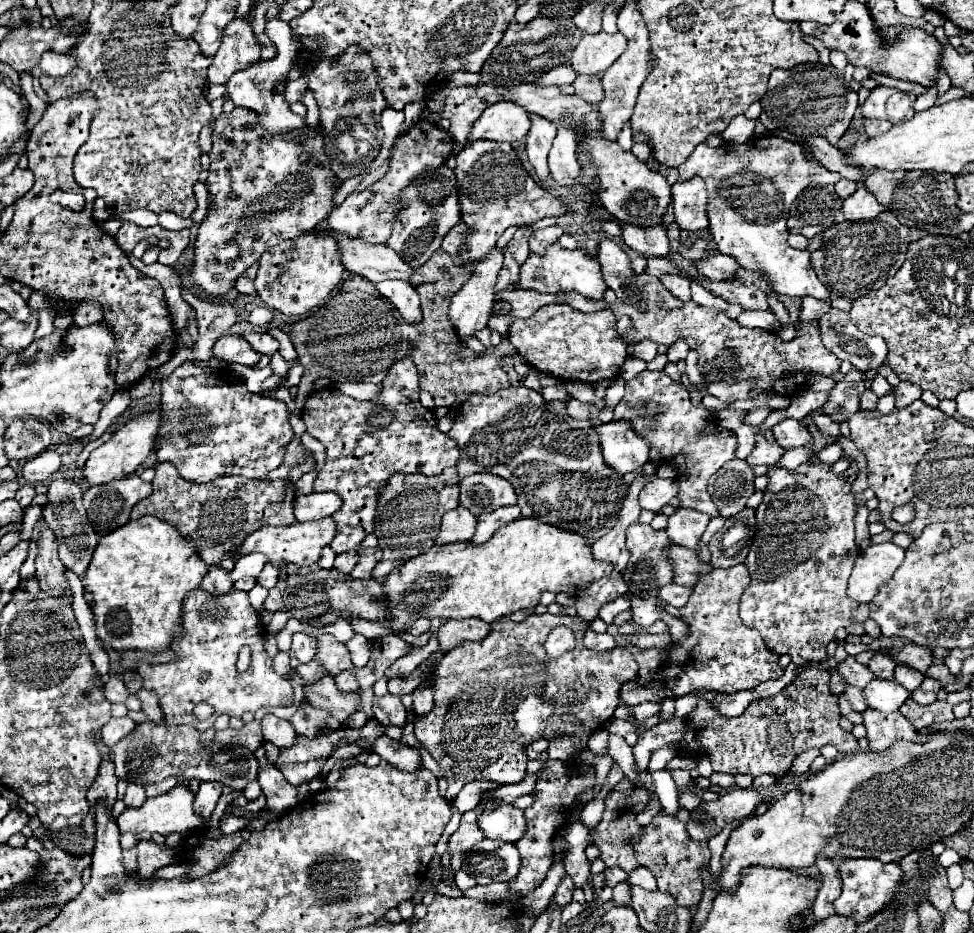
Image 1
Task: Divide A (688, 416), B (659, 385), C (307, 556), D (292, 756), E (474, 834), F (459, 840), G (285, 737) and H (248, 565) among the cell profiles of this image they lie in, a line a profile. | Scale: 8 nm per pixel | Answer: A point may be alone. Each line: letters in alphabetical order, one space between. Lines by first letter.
A B
C
D
E F
G
H

